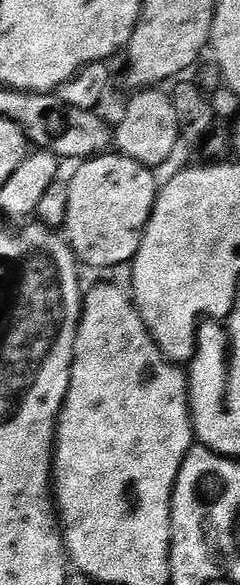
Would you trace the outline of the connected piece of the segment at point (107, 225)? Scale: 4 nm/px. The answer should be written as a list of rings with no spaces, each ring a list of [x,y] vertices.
[[[118,153],[96,155],[94,159],[80,162],[75,176],[69,179],[69,213],[65,224],[65,235],[75,252],[76,259],[84,268],[119,267],[130,264],[143,240],[143,231],[151,220],[157,194],[156,172],[129,157]]]

